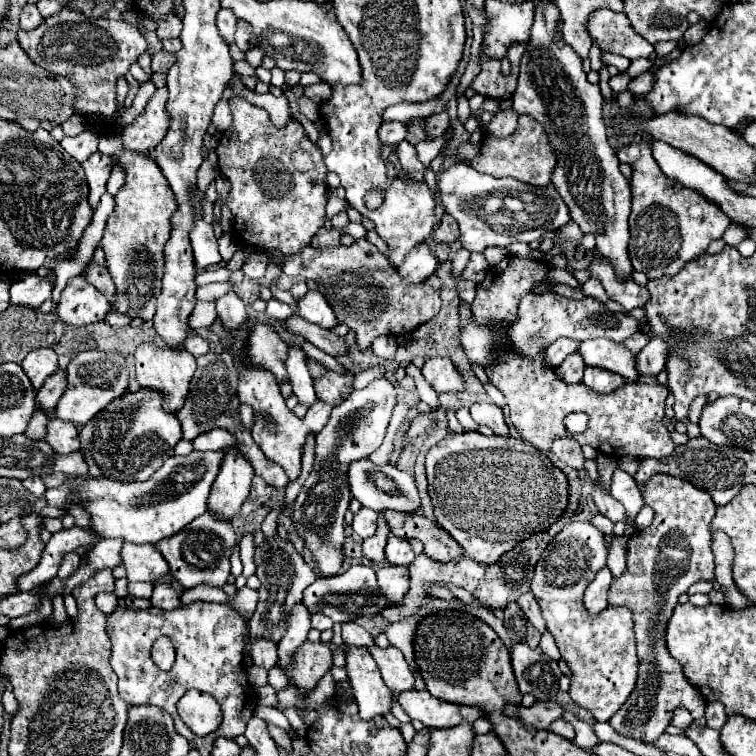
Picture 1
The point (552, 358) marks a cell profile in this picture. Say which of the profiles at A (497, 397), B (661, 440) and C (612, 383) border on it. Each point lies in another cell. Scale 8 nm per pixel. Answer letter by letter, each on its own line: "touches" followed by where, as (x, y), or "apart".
A: apart
B: touches (544, 365)
C: apart

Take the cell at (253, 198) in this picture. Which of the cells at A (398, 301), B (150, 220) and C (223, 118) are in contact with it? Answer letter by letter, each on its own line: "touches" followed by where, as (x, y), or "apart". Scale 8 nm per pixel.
A: touches (297, 252)
B: apart
C: touches (231, 115)

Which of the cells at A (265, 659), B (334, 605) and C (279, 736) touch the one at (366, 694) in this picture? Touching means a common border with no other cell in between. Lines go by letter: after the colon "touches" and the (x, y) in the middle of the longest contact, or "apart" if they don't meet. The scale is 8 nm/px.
A: apart
B: apart
C: apart

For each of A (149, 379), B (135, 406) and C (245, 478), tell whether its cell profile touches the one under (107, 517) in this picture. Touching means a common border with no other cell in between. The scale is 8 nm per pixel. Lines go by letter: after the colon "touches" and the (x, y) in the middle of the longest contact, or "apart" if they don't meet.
A: apart
B: touches (130, 482)
C: touches (216, 477)

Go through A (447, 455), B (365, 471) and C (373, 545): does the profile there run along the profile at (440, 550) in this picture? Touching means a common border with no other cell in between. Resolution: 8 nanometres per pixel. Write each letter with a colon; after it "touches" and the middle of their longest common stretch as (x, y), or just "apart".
A: touches (452, 537)
B: touches (398, 511)
C: touches (387, 522)

